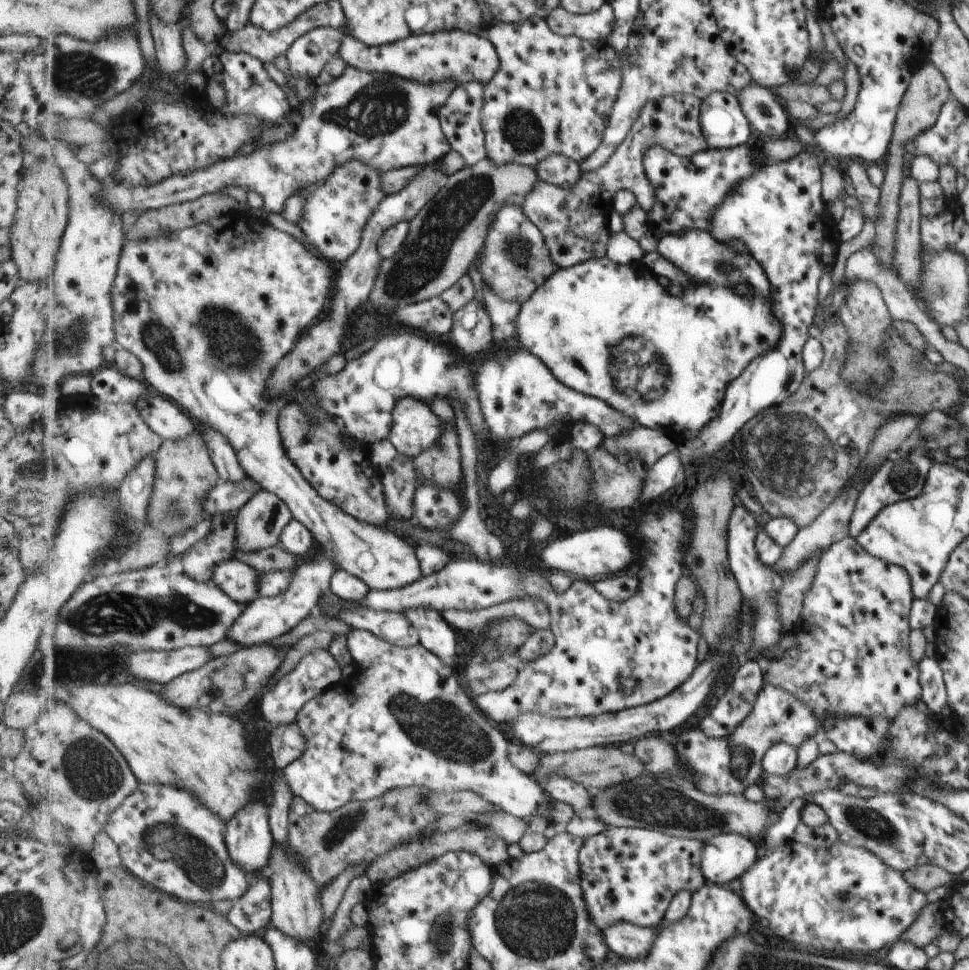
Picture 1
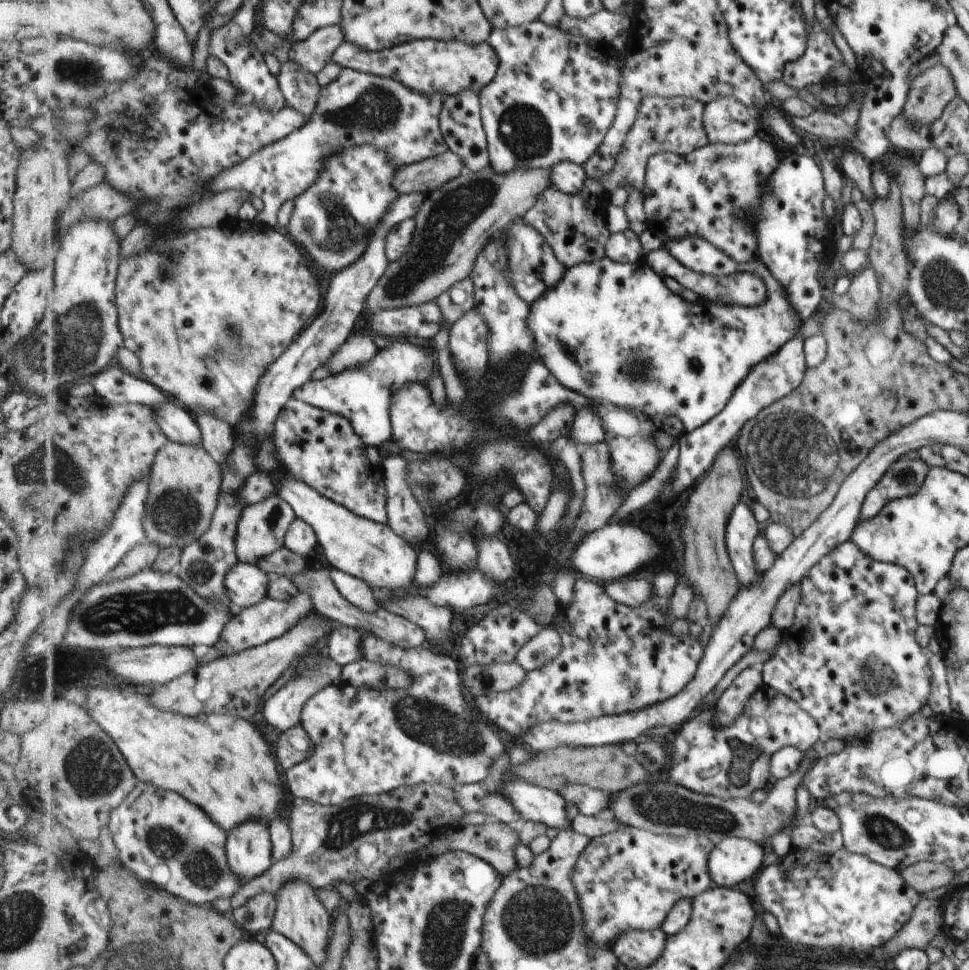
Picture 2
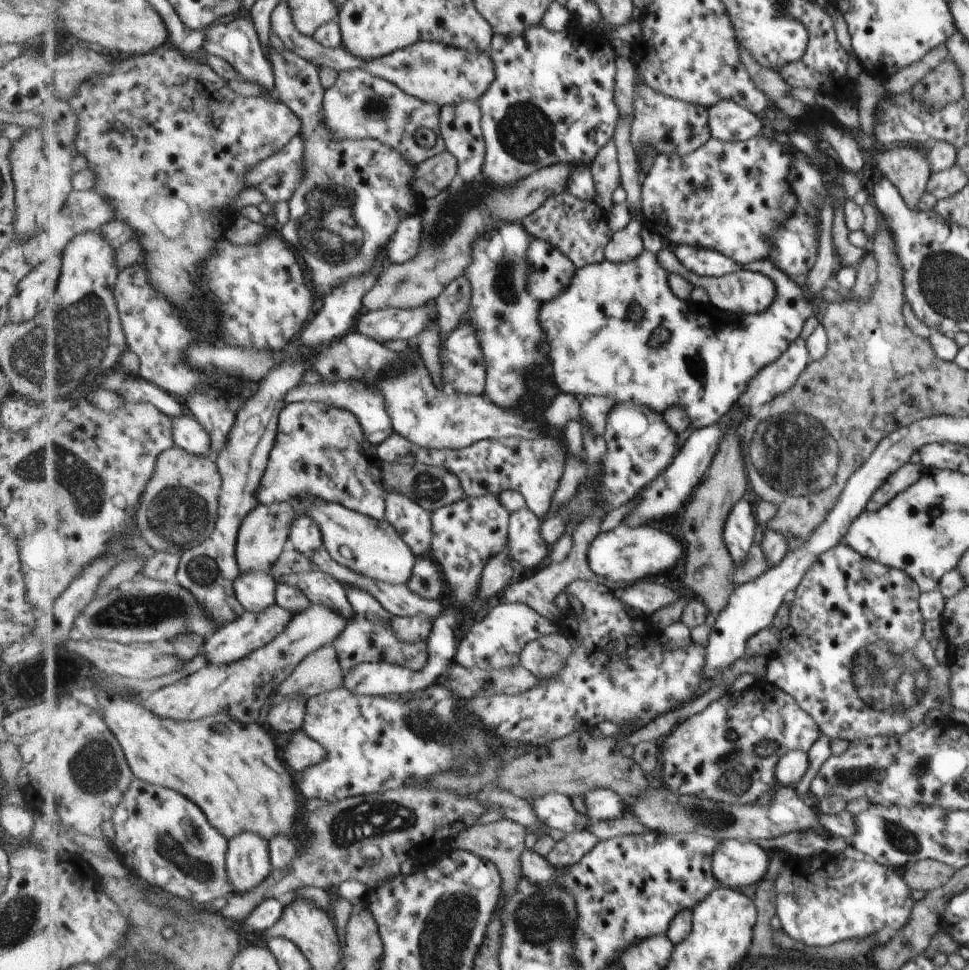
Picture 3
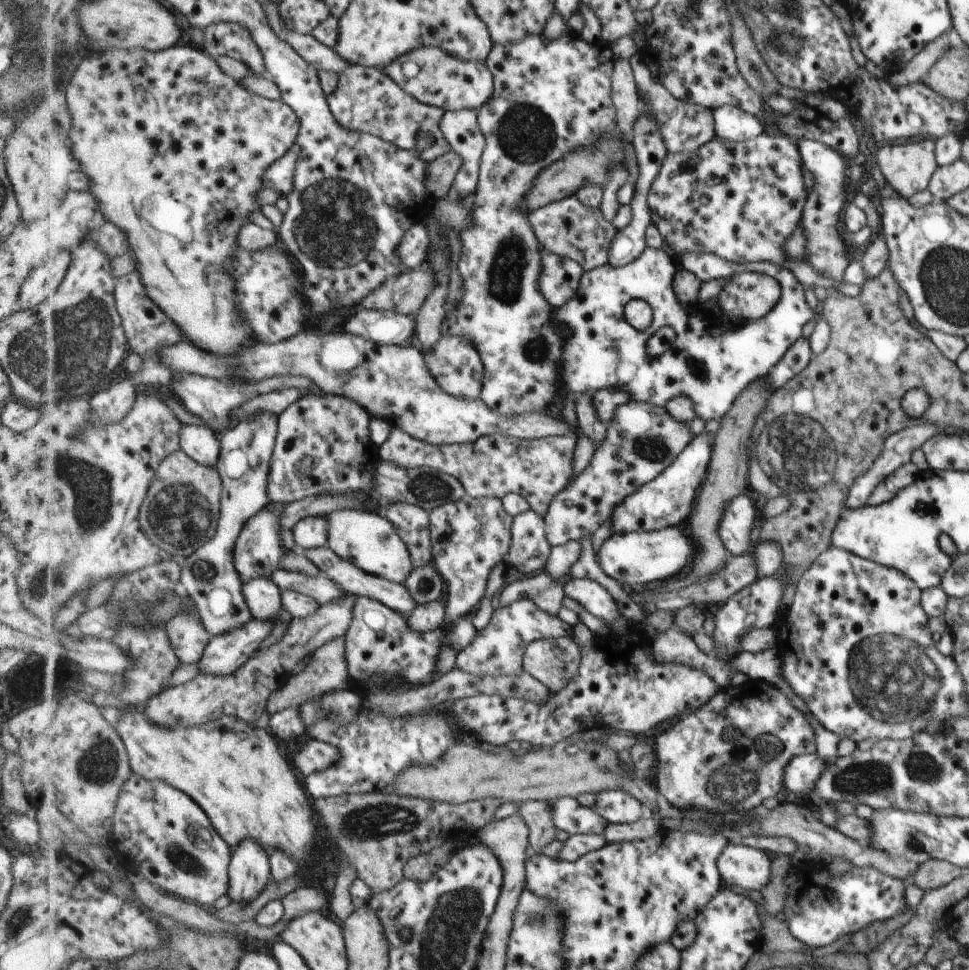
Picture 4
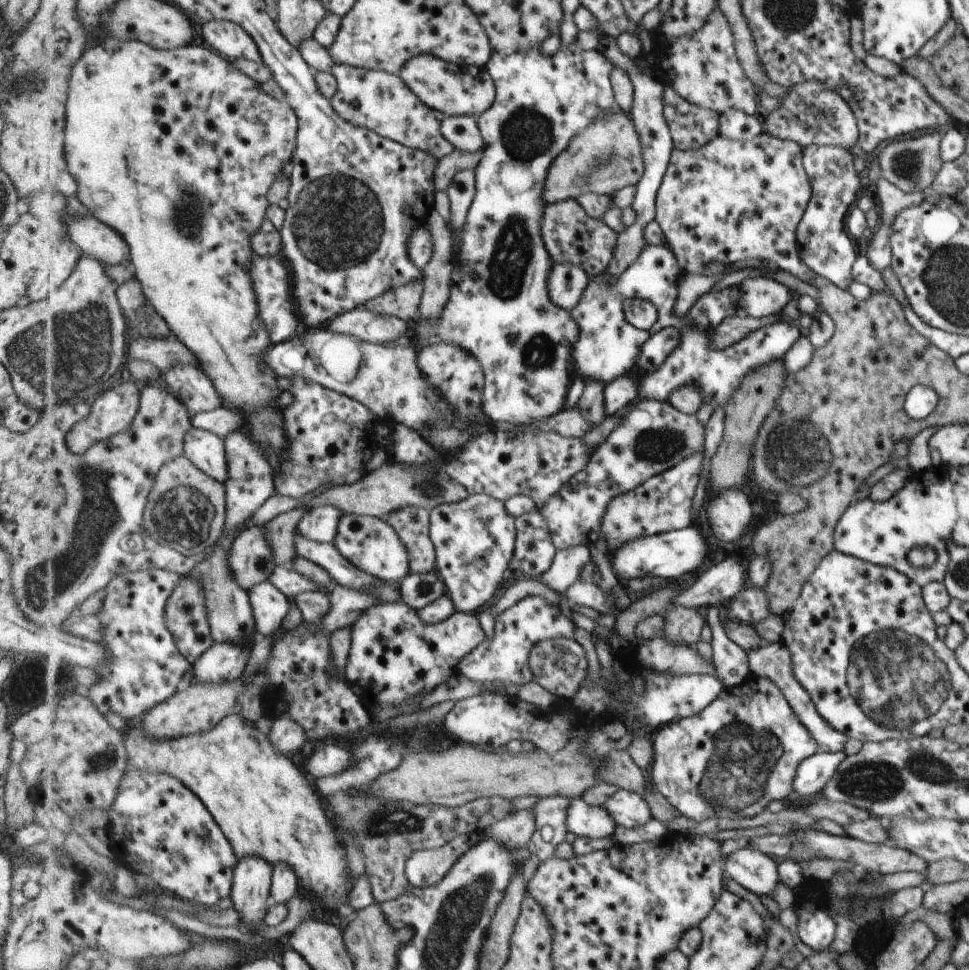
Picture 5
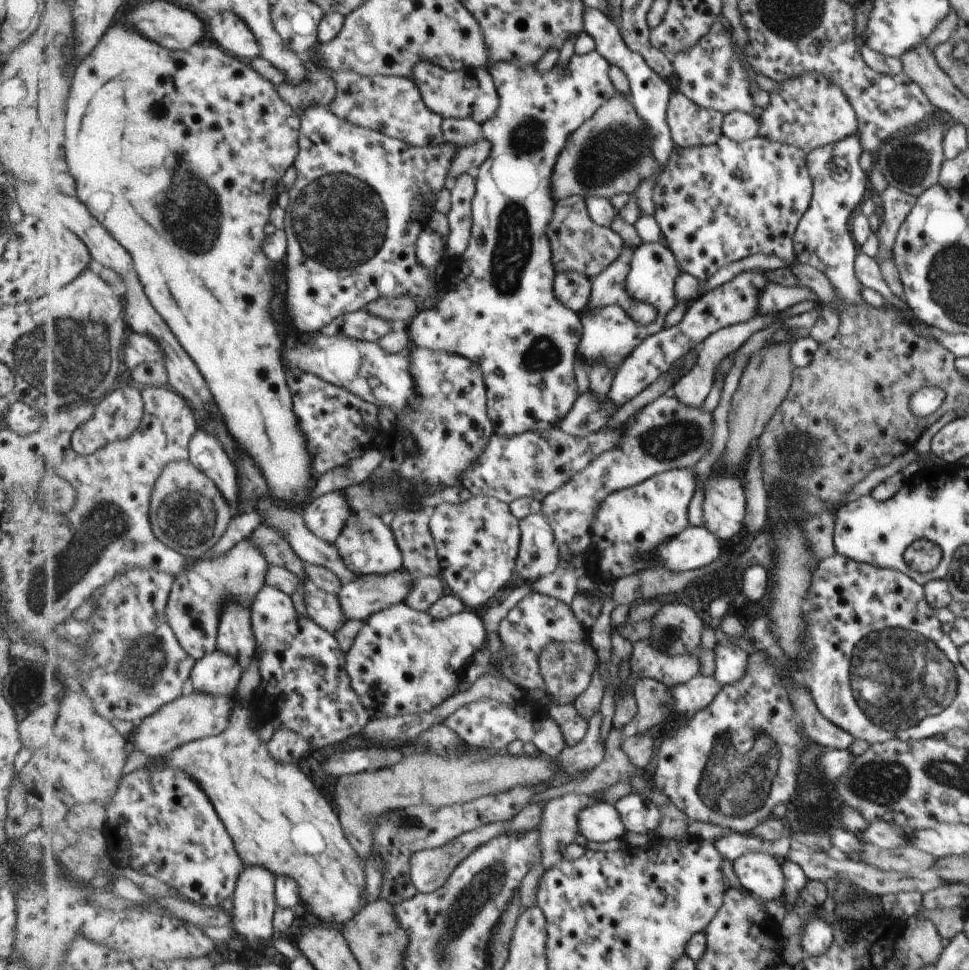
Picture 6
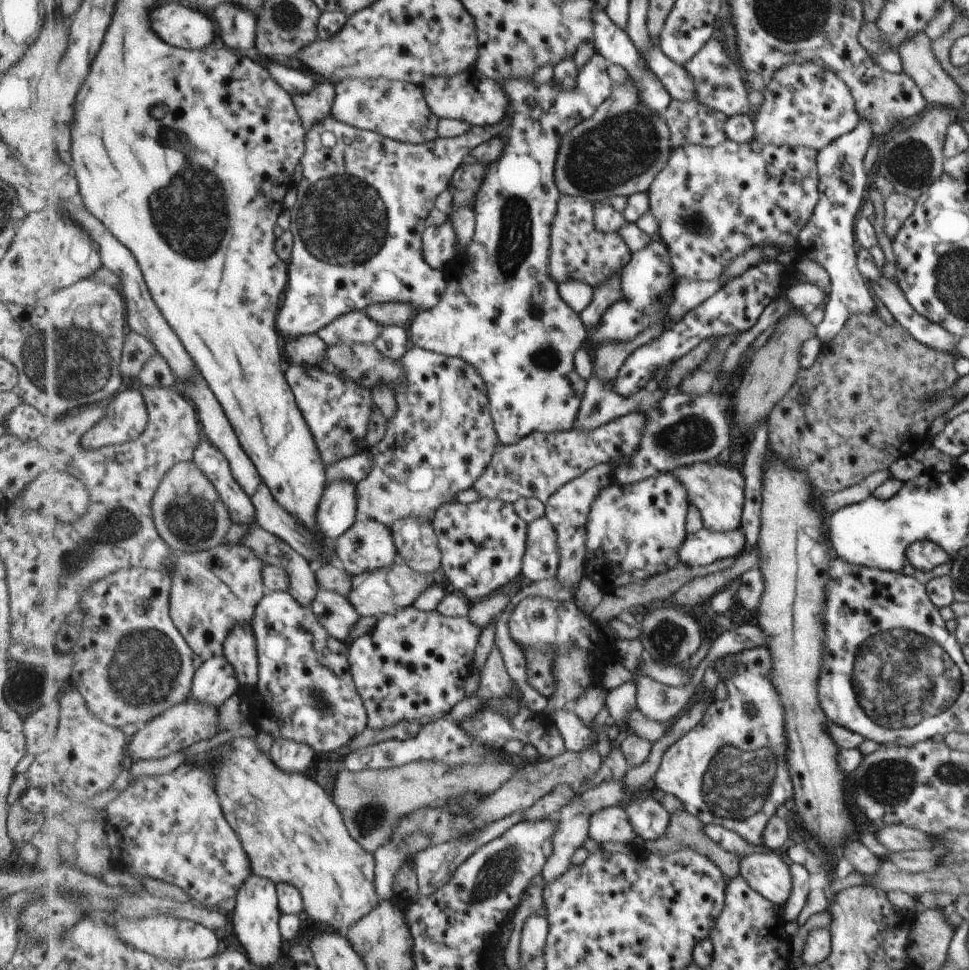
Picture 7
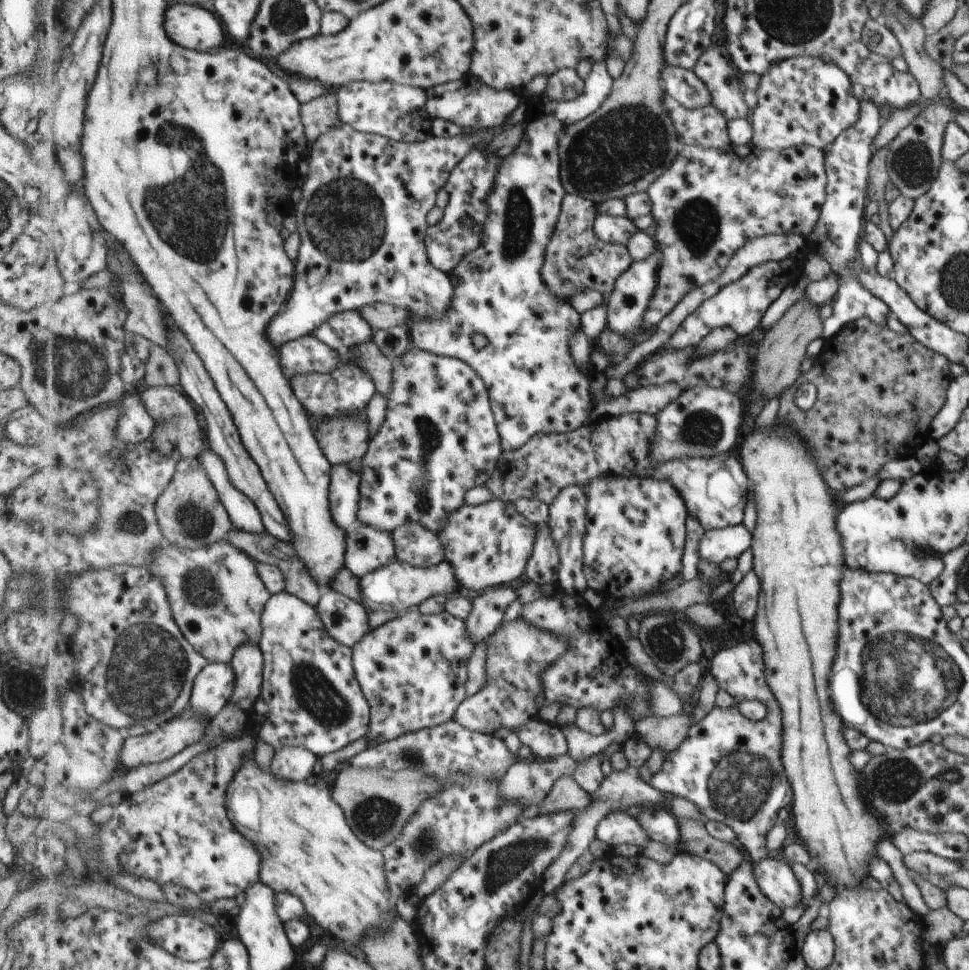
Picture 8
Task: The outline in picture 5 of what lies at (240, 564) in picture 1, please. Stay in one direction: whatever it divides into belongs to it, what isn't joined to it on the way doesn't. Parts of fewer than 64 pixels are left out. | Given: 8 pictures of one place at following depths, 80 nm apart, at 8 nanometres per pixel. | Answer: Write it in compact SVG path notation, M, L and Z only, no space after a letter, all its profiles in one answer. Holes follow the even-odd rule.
M270 580L249 591L254 610L256 630L265 637L275 637L289 614L291 598Z

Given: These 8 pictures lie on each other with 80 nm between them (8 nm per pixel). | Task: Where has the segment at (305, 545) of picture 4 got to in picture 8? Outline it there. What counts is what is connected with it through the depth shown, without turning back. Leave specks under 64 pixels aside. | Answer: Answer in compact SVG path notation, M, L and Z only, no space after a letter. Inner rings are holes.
M347 463L332 465L332 484L330 486L330 505L335 522L347 530L357 522L360 509L361 481L360 471L351 470Z

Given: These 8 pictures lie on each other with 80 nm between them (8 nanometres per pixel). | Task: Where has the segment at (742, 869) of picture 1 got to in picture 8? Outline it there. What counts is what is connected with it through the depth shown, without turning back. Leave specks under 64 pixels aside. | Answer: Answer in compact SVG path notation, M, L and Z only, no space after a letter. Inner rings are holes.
M764 858L751 864L757 886L778 907L793 908L803 901L799 883L785 862Z

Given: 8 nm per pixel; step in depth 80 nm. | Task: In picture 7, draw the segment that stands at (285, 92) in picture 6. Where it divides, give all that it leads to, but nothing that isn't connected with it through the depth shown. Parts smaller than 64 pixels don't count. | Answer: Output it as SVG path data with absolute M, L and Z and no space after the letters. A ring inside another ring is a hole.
M315 78L315 89L308 94L293 95L303 126L309 132L317 123L332 116L336 85L323 78Z

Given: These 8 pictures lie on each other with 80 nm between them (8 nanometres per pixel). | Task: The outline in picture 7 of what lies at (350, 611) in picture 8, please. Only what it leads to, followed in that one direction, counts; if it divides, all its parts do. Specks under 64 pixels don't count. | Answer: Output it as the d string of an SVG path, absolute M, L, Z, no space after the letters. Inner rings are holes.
M320 589L311 607L329 634L343 642L352 636L362 617L349 597L327 589Z

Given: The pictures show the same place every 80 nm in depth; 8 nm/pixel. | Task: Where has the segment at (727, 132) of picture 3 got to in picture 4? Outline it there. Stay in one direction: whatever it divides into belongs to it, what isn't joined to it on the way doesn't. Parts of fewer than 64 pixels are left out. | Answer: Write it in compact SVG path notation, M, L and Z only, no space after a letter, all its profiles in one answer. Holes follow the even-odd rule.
M720 106L712 110L715 136L730 141L755 138L763 128L755 115L732 106Z

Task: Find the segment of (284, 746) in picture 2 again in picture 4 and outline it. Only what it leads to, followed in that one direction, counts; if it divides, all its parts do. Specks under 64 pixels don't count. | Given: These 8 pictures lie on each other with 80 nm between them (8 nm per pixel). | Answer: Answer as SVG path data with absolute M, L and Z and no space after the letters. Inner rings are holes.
M305 738L305 744L301 746L293 756L293 766L303 773L305 777L327 770L340 759L340 750L325 741L316 738Z

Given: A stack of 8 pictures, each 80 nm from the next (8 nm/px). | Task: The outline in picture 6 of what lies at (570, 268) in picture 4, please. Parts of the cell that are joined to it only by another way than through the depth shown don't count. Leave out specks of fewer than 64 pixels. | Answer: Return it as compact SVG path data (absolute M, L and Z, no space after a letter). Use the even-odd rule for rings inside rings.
M578 272L557 273L554 289L565 306L581 314L592 297L592 280Z

